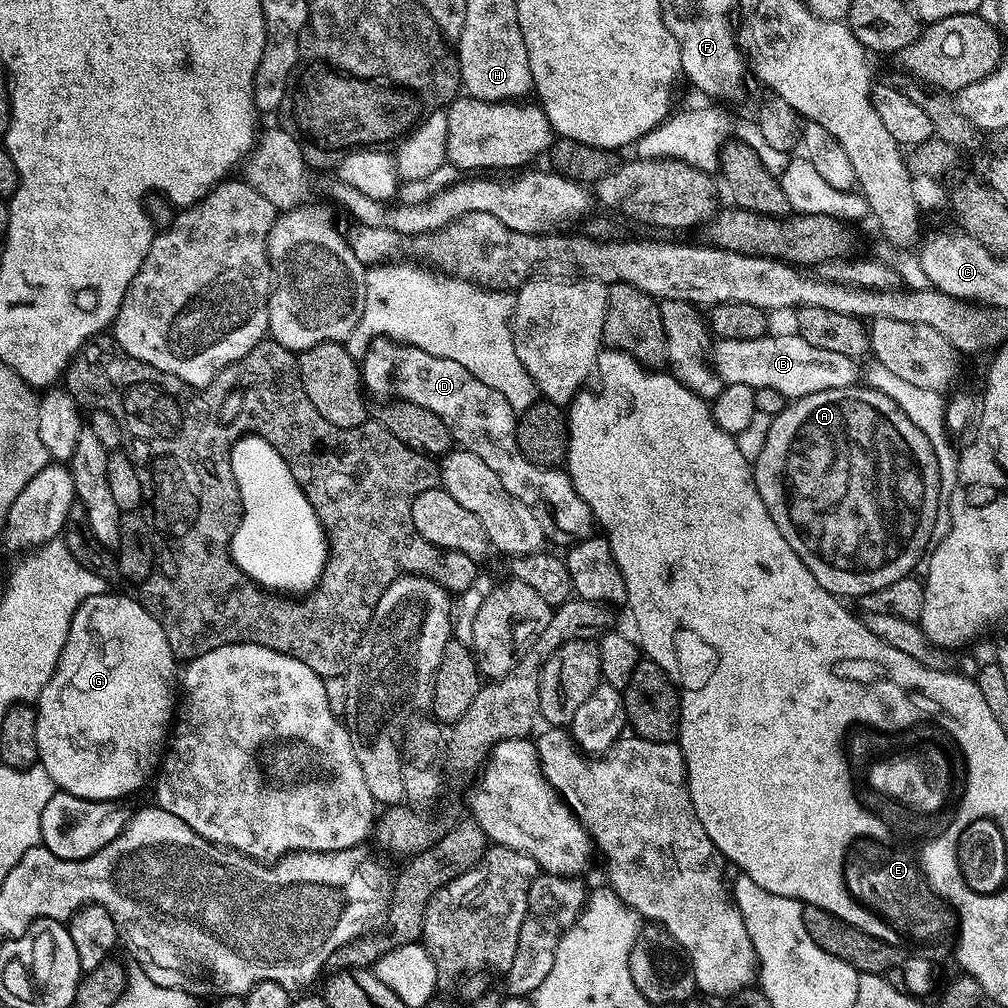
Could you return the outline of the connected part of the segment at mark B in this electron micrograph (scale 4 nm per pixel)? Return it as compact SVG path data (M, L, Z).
M769 334L764 336L762 339L758 340L716 340L714 344L714 363L716 366L716 372L719 373L721 378L723 378L725 385L742 383L745 386L750 386L754 389L760 387L770 387L781 392L784 397L795 398L798 396L805 396L806 394L814 394L815 392L826 392L828 390L844 390L851 389L856 379L861 379L862 372L856 367L858 367L857 361L851 360L848 356L844 354L830 354L828 350L818 350L814 346L810 346L810 342L806 342L802 339L799 334L792 334L792 336L775 336L775 334Z

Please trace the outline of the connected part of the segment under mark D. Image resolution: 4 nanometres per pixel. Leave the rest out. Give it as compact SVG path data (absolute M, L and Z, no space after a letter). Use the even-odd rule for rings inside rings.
M378 336L368 343L362 361L362 379L369 397L413 404L438 414L452 432L455 443L460 448L464 447L461 449L465 453L478 454L478 458L482 458L482 462L502 478L502 486L506 486L506 490L510 490L510 494L525 504L534 518L538 518L545 541L558 539L560 532L564 536L572 536L573 541L593 535L592 511L574 490L567 471L539 468L526 459L522 450L518 450L516 441L517 413L512 411L510 402L506 402L498 390L490 390L490 386L478 382L470 370L458 366L458 362L434 358L434 354L418 350L418 346Z

